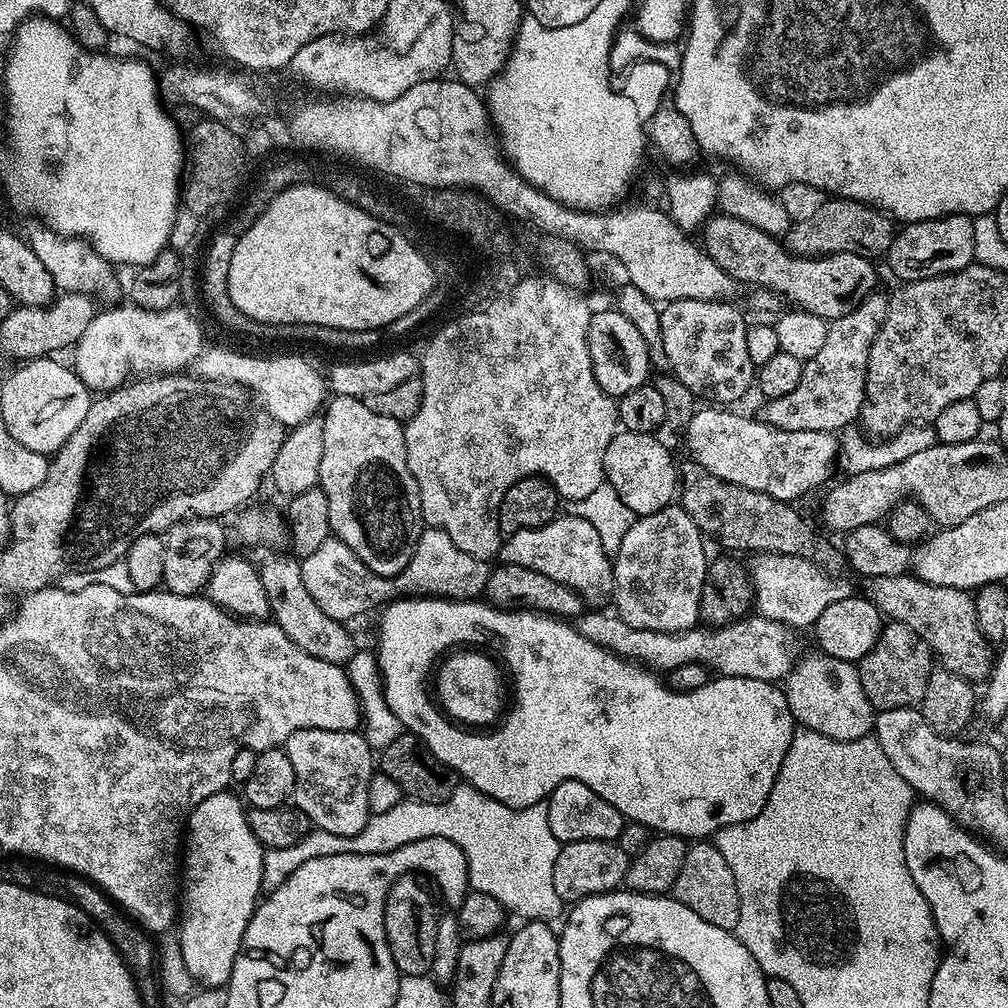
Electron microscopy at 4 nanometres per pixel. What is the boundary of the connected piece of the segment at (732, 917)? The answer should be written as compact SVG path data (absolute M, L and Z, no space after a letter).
M689 843L684 865L682 870L678 870L678 878L670 894L682 902L682 906L690 906L698 918L710 922L710 926L718 926L727 932L732 932L738 926L738 882L734 882L734 870L730 870L715 843Z

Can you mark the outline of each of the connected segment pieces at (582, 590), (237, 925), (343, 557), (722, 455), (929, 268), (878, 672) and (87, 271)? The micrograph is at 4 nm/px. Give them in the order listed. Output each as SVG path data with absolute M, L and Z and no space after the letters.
M577 514L557 517L540 527L530 527L509 533L501 543L497 559L503 564L526 566L538 570L567 588L575 590L592 608L604 606L613 595L613 563L609 553L602 546L598 532L590 522Z
M232 790L210 794L192 810L182 840L182 919L178 945L184 971L197 985L220 990L244 946L250 918L261 899L265 847L248 821L246 804Z
M423 527L411 560L396 576L374 575L360 558L340 539L330 536L314 553L303 557L300 563L302 580L310 596L330 618L341 622L356 618L373 606L381 607L395 596L431 594L447 599L475 599L488 586L491 563L476 559L454 545L443 528Z
M704 406L688 420L688 452L691 459L701 463L712 475L726 483L734 483L748 490L764 491L776 499L787 502L795 501L795 496L812 488L832 468L836 460L836 451L840 444L836 441L835 431L815 432L814 430L798 430L767 424L764 420L751 420L748 416L739 416L736 410L725 410L720 406Z
M940 216L936 220L914 220L905 223L897 231L888 247L886 261L901 277L901 281L924 280L928 276L945 276L947 272L959 272L974 260L974 226L971 216Z
M896 621L887 623L875 646L858 662L862 688L876 710L917 707L925 697L926 683L934 667L934 654L928 643Z
M43 224L30 227L26 239L34 254L41 259L43 266L50 271L52 281L59 291L82 293L108 300L104 302L113 301L110 299L118 297L119 294L121 296L122 284L120 288L115 265L97 254L87 240L81 237L58 235Z

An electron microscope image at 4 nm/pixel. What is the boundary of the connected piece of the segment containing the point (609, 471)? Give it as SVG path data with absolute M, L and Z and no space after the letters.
M617 431L603 455L605 481L633 515L650 515L673 503L678 490L678 466L669 450L653 433Z

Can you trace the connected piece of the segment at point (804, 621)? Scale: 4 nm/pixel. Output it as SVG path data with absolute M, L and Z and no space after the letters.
M761 551L755 558L757 560L750 564L750 575L754 604L759 615L777 620L791 629L811 629L822 610L830 606L830 602L841 601L842 598L850 598L854 594L851 582L843 574L831 576L825 569L806 558L765 551Z

